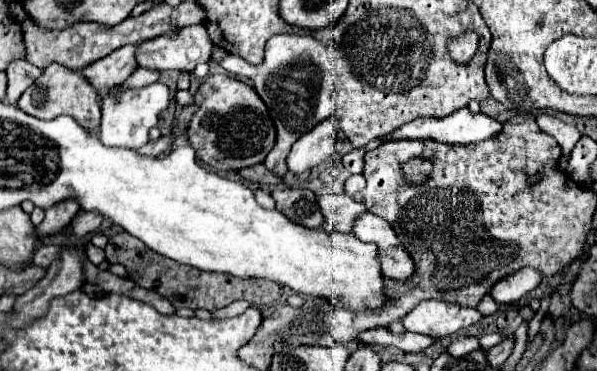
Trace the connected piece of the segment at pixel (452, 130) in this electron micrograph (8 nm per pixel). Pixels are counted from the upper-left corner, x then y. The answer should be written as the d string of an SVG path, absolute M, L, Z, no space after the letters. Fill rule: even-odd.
M467 106L445 118L417 118L403 124L383 140L437 140L441 144L473 144L497 136L503 124L485 114L473 114Z

